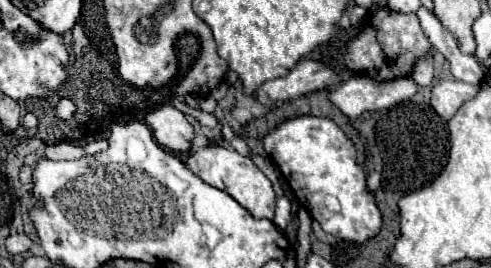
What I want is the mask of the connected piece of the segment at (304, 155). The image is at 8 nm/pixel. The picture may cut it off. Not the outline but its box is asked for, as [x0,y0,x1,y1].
[263,116,381,242]

